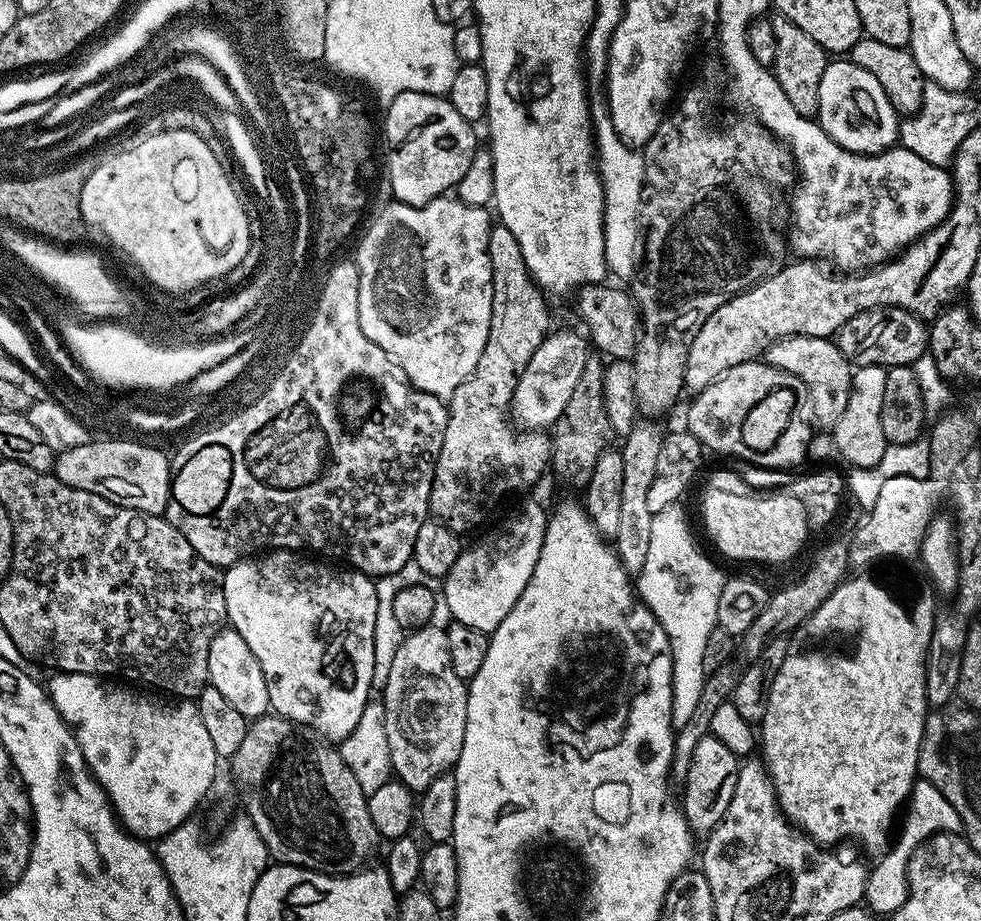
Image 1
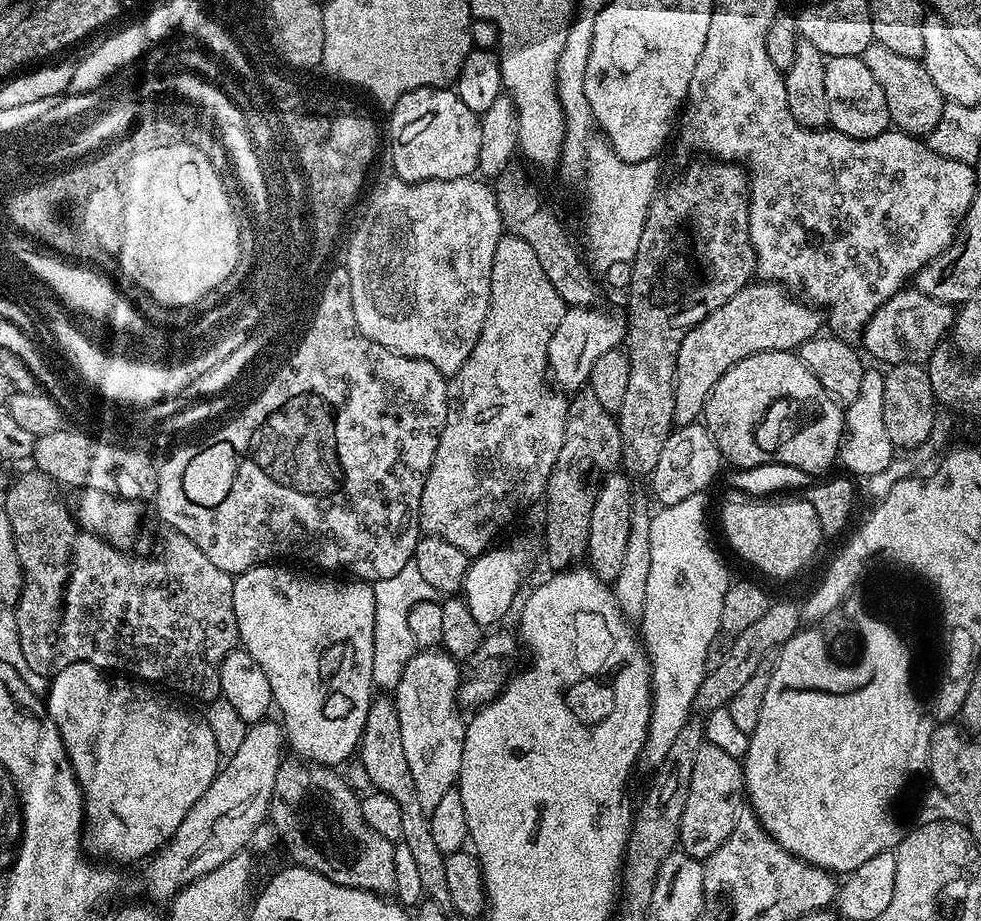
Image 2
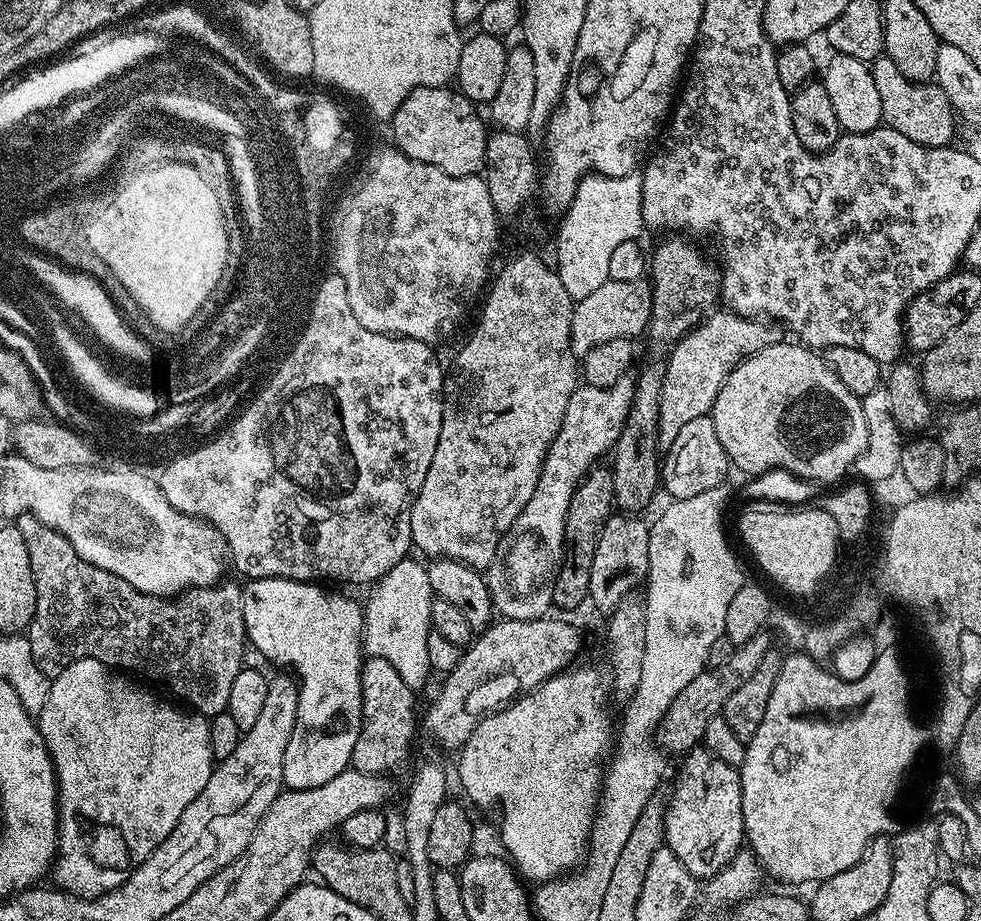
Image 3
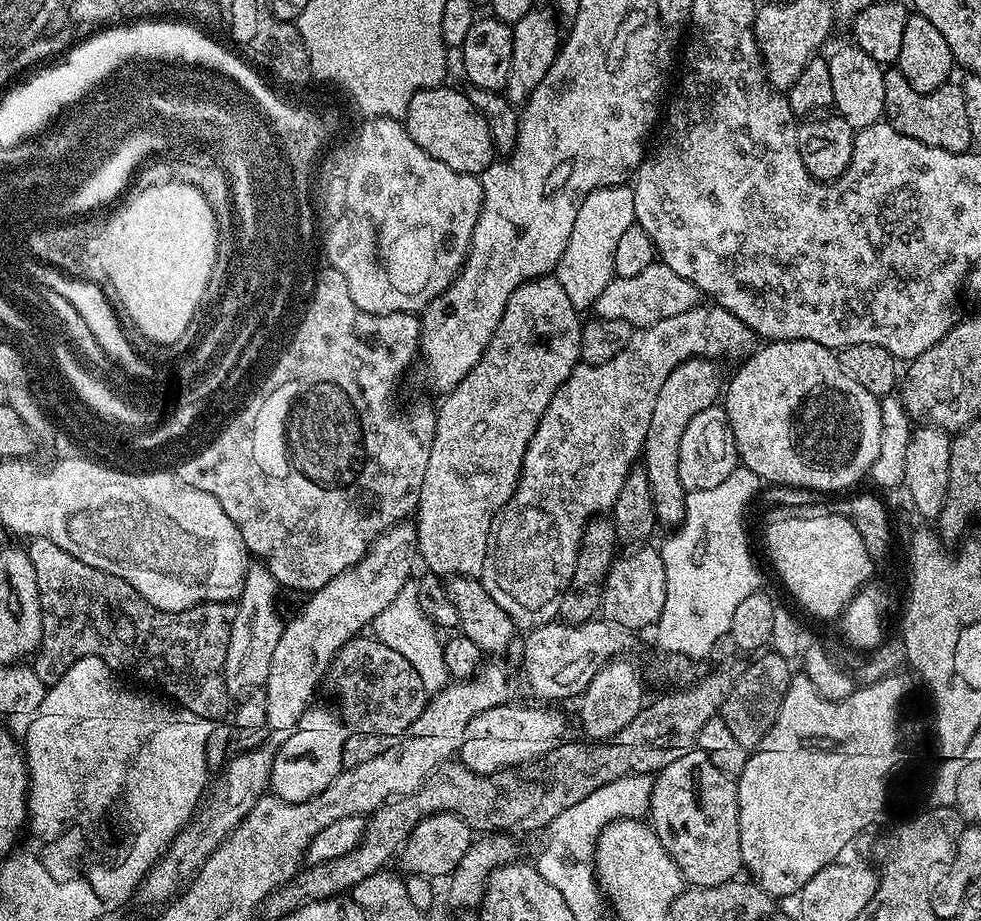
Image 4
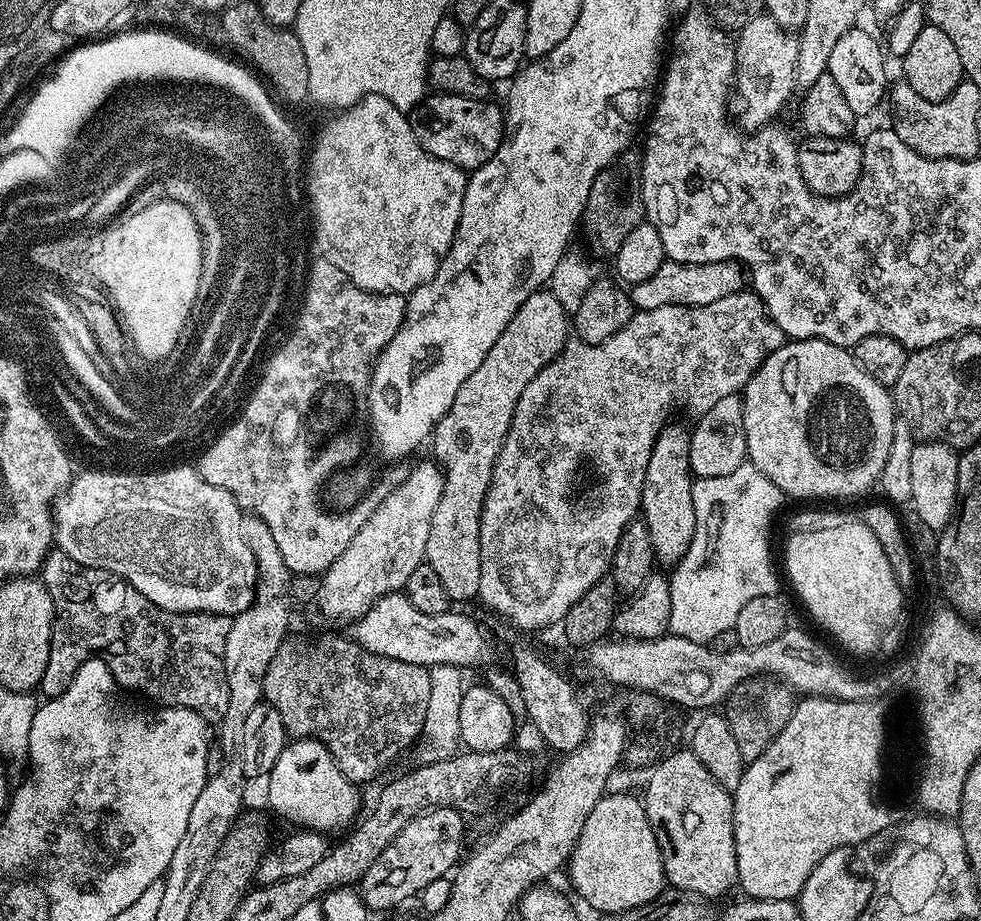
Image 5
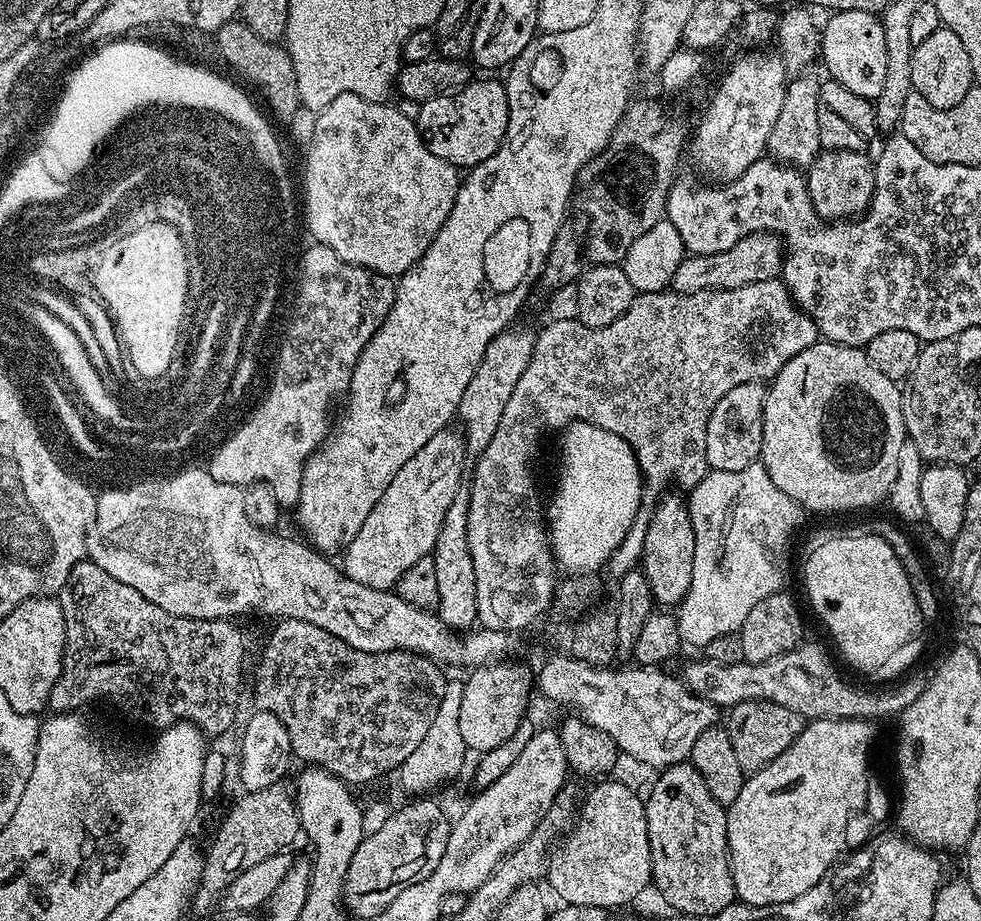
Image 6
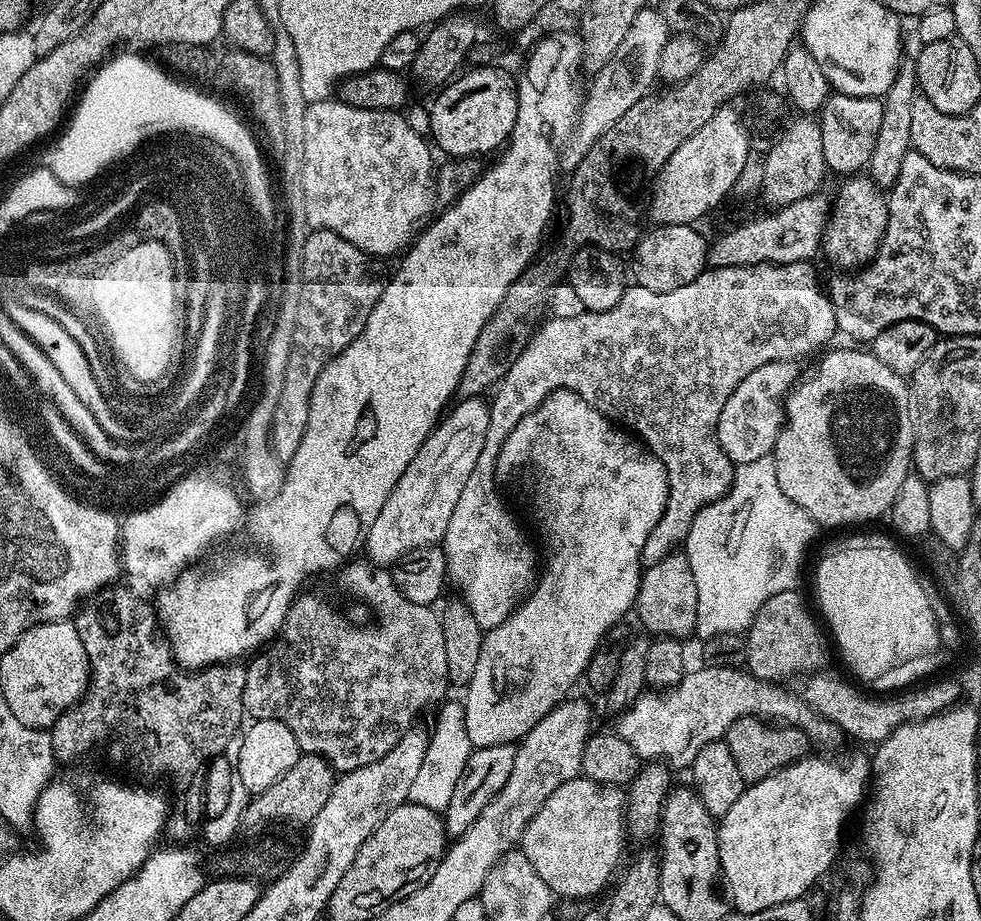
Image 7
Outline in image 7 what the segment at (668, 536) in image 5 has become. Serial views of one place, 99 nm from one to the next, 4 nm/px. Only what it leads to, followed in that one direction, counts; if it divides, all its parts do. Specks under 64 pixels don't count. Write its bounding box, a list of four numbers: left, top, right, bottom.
[634,550,698,638]

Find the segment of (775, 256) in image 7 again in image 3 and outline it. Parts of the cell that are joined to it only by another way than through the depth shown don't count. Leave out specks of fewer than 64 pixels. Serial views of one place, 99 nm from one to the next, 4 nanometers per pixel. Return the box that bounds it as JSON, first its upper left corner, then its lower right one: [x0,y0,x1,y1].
[570,279,652,358]

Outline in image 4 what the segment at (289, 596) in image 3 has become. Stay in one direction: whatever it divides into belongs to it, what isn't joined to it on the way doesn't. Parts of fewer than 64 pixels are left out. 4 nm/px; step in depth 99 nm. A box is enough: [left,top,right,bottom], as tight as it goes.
[269,706,345,802]

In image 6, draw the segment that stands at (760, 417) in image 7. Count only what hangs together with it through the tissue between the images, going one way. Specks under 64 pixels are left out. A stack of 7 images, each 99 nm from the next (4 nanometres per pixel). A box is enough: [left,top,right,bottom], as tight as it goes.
[706,382,764,472]

